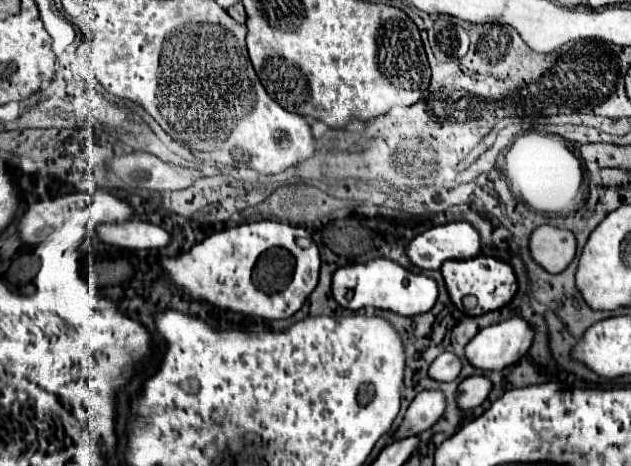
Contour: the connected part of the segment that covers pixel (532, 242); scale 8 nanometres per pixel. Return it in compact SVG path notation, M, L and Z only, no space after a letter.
M541 225L529 237L529 251L547 273L561 273L575 257L575 235L567 229Z

